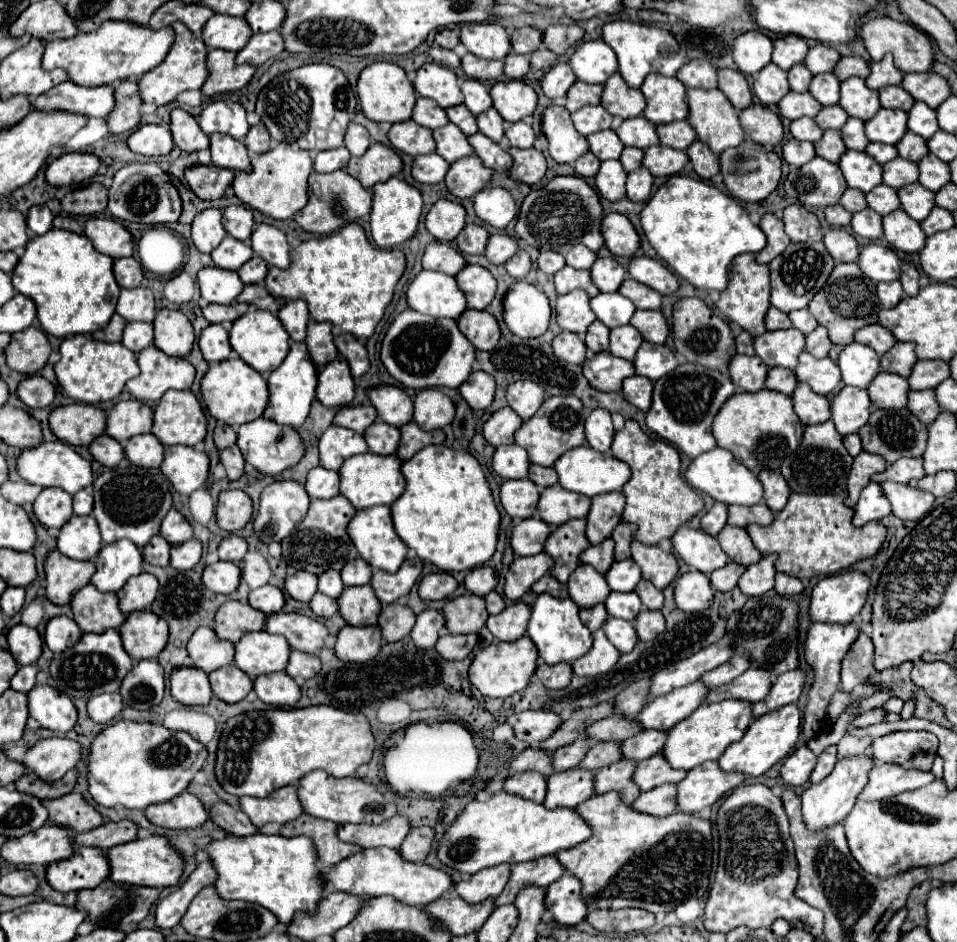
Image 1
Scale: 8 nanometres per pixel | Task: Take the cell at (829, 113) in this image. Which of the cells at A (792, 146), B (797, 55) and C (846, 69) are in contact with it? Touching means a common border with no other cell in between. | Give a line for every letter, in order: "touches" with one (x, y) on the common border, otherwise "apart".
A: apart
B: apart
C: apart

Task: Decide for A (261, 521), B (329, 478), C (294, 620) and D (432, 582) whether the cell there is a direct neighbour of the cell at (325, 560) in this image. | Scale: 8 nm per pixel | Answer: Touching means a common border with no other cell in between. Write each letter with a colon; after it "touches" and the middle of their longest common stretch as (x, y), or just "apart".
A: touches (300, 521)
B: touches (325, 498)
C: apart
D: apart

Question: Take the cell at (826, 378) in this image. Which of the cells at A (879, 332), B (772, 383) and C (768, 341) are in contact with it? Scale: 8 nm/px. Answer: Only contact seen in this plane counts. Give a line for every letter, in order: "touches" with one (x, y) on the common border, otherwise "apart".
A: apart
B: touches (796, 376)
C: touches (798, 359)

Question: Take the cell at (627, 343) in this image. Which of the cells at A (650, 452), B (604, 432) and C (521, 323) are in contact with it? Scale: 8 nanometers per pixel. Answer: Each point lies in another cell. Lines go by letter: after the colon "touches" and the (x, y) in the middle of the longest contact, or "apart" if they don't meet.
A: apart
B: apart
C: apart

